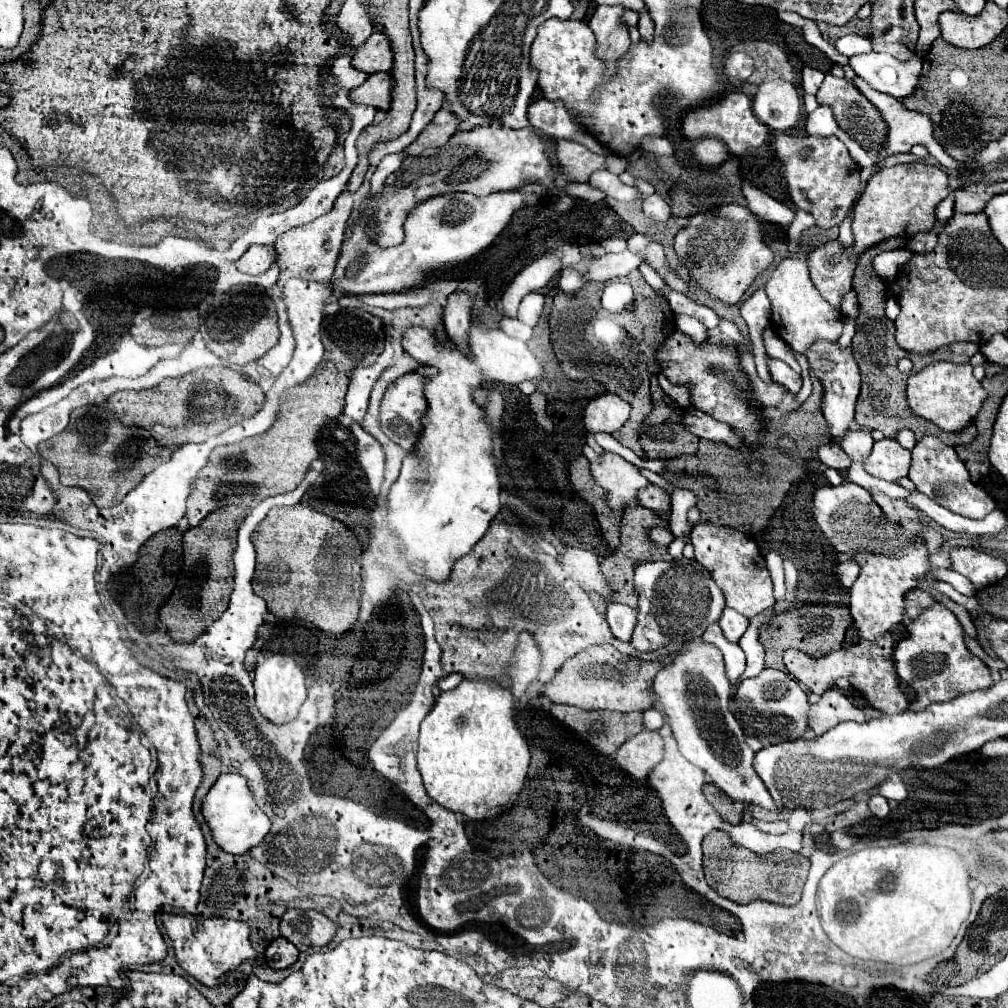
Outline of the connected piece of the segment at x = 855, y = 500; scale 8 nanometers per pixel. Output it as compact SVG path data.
M844 481L838 487L826 485L816 489L812 511L818 527L832 547L838 553L854 553L854 559L862 565L860 577L850 587L850 613L860 637L874 639L900 623L904 595L914 589L918 585L916 579L928 571L926 545L920 545L916 537L902 527L888 523L872 495L850 481Z

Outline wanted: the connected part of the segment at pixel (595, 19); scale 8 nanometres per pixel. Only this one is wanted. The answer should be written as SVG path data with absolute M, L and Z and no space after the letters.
M600 5L588 23L598 41L598 57L612 63L630 47L628 27L622 21L624 11L622 5Z

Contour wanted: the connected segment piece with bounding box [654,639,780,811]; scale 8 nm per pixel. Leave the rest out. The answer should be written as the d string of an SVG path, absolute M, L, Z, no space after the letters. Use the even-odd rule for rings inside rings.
M702 639L688 641L674 663L662 669L654 679L654 693L664 707L680 753L696 767L704 769L712 777L712 783L728 793L728 797L776 811L780 807L772 801L758 773L754 773L754 751L746 745L744 733L728 709L730 691L732 685L724 675L722 653Z

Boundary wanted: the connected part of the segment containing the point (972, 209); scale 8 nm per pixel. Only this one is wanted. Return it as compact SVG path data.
M974 185L968 189L956 189L956 213L982 213L986 203L994 197L994 187Z

